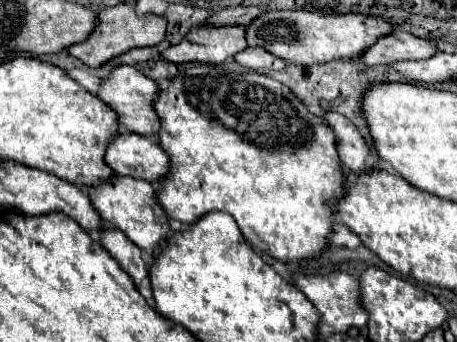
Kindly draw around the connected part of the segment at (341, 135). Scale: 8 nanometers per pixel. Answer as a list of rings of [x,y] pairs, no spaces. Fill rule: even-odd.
[[[332,110],[324,112],[322,118],[334,130],[340,162],[346,168],[350,168],[352,172],[364,172],[366,170],[366,156],[368,156],[370,148],[364,142],[362,134],[356,130],[356,126],[348,118],[344,118],[342,114],[332,112]]]

